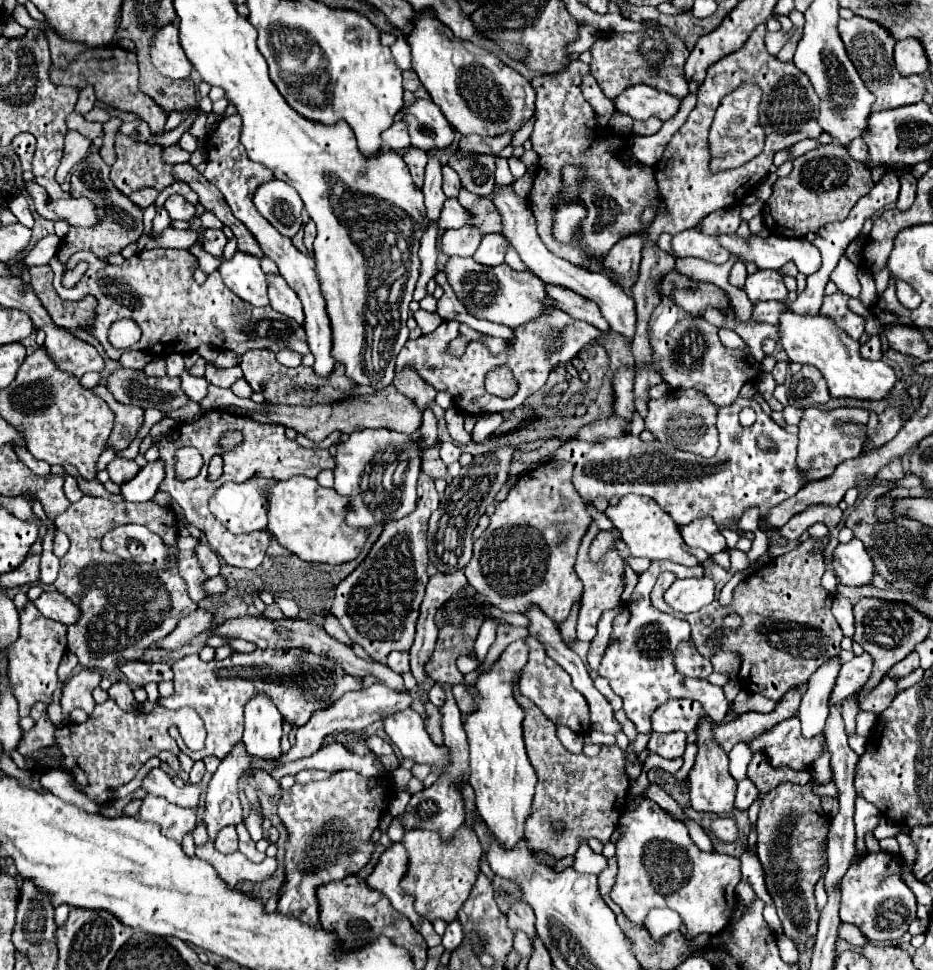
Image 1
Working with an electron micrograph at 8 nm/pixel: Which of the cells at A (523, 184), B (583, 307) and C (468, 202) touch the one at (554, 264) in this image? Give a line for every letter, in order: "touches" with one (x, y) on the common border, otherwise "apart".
A: touches (516, 193)
B: touches (585, 297)
C: touches (498, 216)

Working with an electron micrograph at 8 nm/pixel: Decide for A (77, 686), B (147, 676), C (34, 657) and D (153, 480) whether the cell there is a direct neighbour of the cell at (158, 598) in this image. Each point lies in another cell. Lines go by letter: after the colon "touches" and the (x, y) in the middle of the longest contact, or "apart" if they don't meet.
A: touches (95, 669)
B: touches (126, 659)
C: touches (66, 638)
D: touches (137, 502)

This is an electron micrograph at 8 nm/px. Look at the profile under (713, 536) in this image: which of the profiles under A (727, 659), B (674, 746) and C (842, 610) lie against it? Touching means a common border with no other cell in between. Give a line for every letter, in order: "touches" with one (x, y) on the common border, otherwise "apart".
A: apart
B: apart
C: apart

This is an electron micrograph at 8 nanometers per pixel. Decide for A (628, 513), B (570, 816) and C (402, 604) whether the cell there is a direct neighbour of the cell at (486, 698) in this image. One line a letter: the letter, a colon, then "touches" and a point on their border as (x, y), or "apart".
A: apart
B: touches (525, 751)
C: apart

